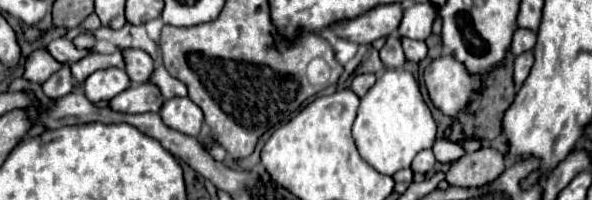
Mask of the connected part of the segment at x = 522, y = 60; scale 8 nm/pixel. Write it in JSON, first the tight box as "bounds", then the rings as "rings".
{"bounds":[515,50,533,88],"rings":[[[529,50],[529,52],[523,52],[523,54],[519,54],[519,56],[515,56],[515,86],[517,86],[517,88],[519,88],[519,86],[525,82],[525,78],[529,76],[531,66],[533,66],[533,52],[531,52],[531,50]]]}

